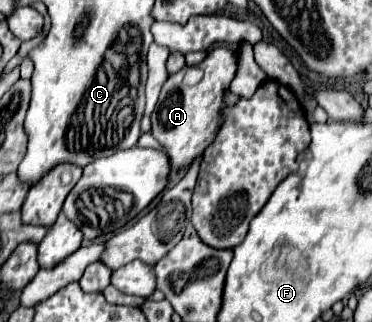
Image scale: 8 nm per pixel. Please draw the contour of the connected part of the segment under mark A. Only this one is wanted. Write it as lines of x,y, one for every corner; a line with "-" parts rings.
217,47
209,51
205,61
201,63
203,79
193,87
183,87
181,79
185,75
185,69
181,69
175,75
169,75
165,81
157,107
151,115
151,135
161,143
163,151
169,157
171,171
179,171
183,167
189,167
197,157
203,155
205,147
211,145
215,139
217,125
221,123
219,111
225,105
223,103
223,91
229,87
231,79
237,71
237,57
227,47

